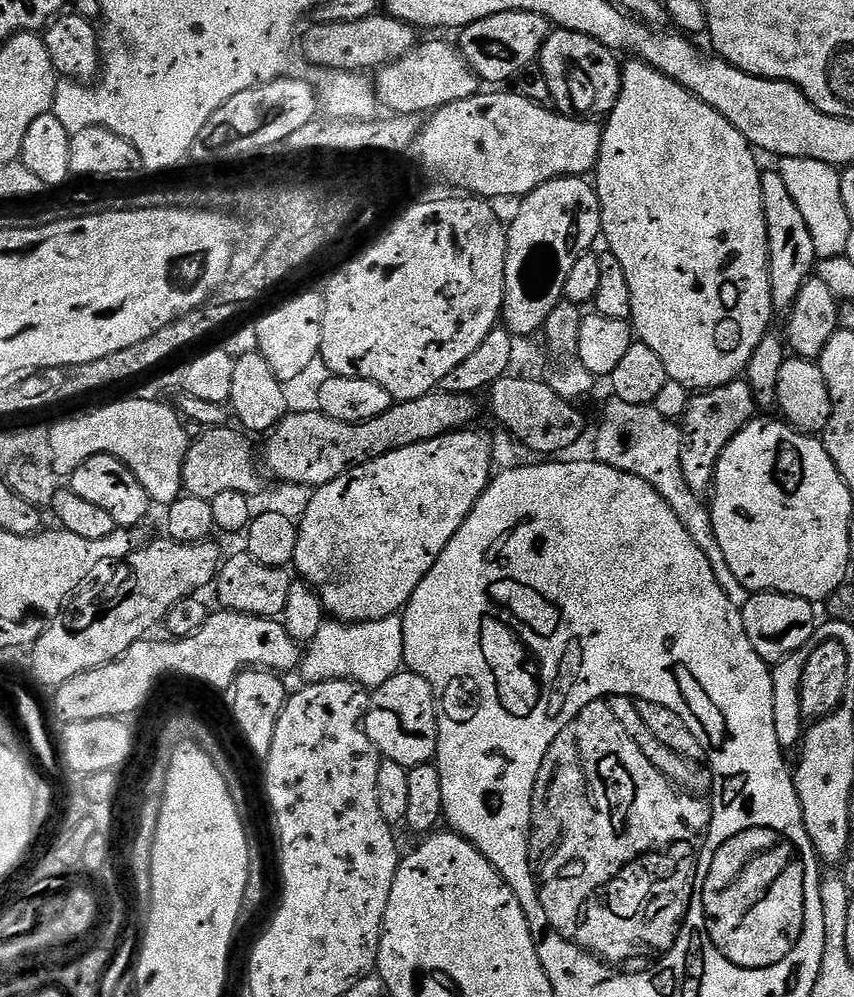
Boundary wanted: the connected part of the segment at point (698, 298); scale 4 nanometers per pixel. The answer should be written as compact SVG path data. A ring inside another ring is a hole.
M632 58L623 65L620 73L620 96L616 100L616 105L612 107L606 119L602 124L600 134L600 157L596 160L594 169L594 187L596 197L600 203L600 231L602 233L603 243L606 245L607 251L614 254L614 258L618 258L618 262L622 262L622 270L626 274L626 283L630 285L630 310L632 311L632 319L630 321L635 339L639 343L650 346L650 350L654 350L654 354L658 354L658 358L662 358L662 366L666 366L666 374L669 381L673 385L681 384L684 388L692 388L691 390L707 390L717 388L723 384L729 384L731 380L737 379L747 369L750 362L750 354L754 354L754 350L758 346L758 342L762 342L762 338L769 335L774 319L772 311L772 287L770 286L770 274L768 273L768 235L766 234L766 214L764 213L764 203L762 202L762 168L756 165L757 153L746 138L742 138L742 134L738 134L738 130L734 130L734 126L730 126L730 122L726 122L726 118L722 118L722 114L718 114L718 110L714 110L710 106L706 106L706 102L702 102L694 94L690 94L690 90L686 90L678 82L674 82L670 78L666 78L666 74L662 74L658 70L654 70L654 66L650 66L646 62Z

